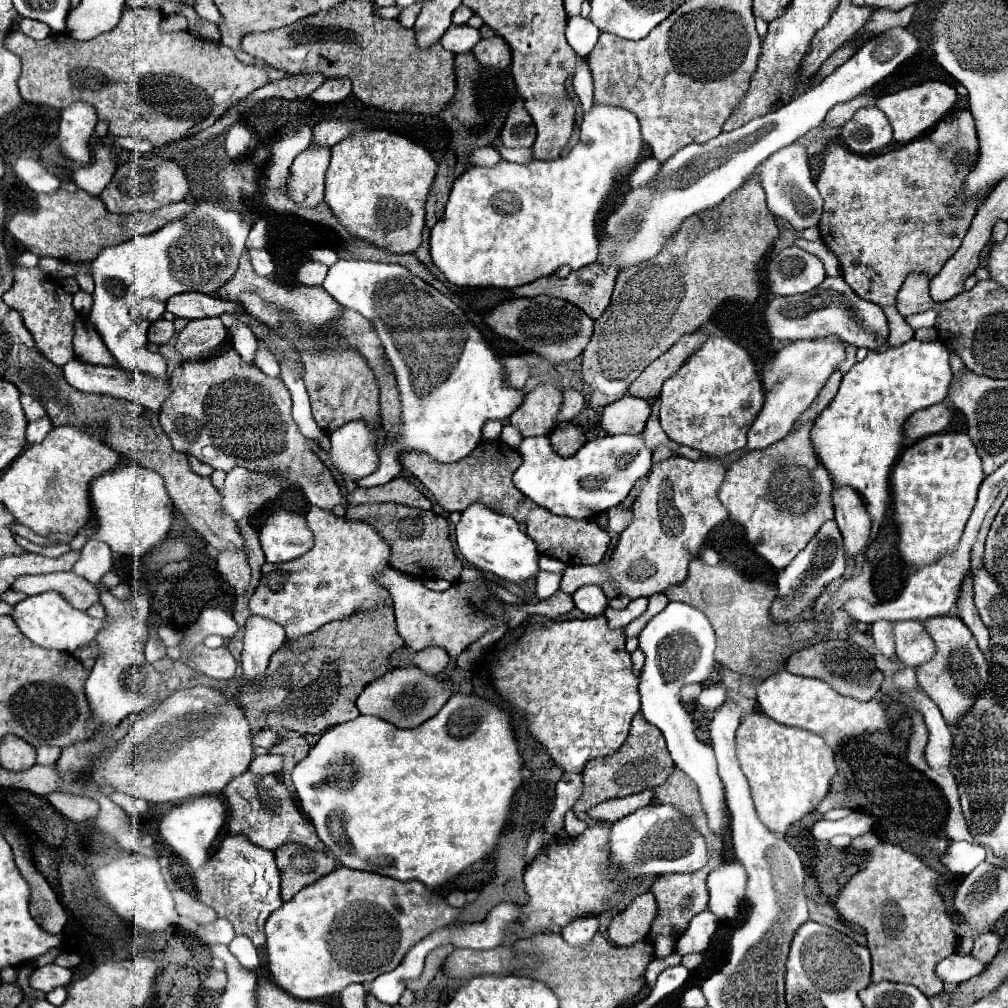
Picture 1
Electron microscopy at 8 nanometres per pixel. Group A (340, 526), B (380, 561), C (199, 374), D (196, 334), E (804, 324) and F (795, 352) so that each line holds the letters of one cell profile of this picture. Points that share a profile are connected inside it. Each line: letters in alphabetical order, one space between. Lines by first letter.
A B
C
D
E
F

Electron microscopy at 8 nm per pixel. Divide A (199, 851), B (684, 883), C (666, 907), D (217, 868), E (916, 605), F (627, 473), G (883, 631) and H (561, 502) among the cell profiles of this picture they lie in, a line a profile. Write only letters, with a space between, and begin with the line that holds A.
A
B C
D
E
F H
G

